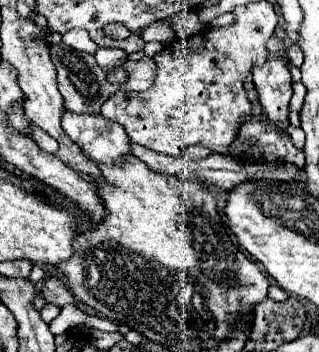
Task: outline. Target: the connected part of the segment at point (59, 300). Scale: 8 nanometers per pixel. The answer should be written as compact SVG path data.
M53 276L46 280L41 293L46 302L60 309L68 304L78 305L79 301L75 300L75 297L70 290L66 288L66 284L61 278L62 276Z

